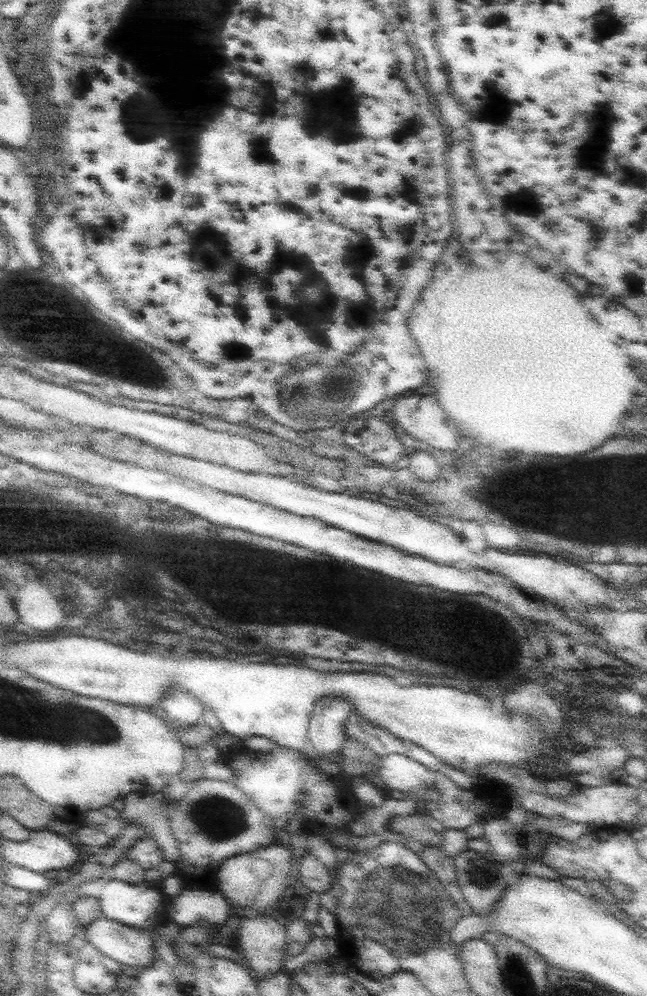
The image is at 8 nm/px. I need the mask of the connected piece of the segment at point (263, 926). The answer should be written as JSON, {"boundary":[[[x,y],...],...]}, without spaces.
{"boundary":[[[267,916],[247,918],[239,924],[239,954],[247,960],[247,970],[253,970],[257,980],[263,980],[275,972],[283,972],[283,960],[287,952],[287,924]]]}

